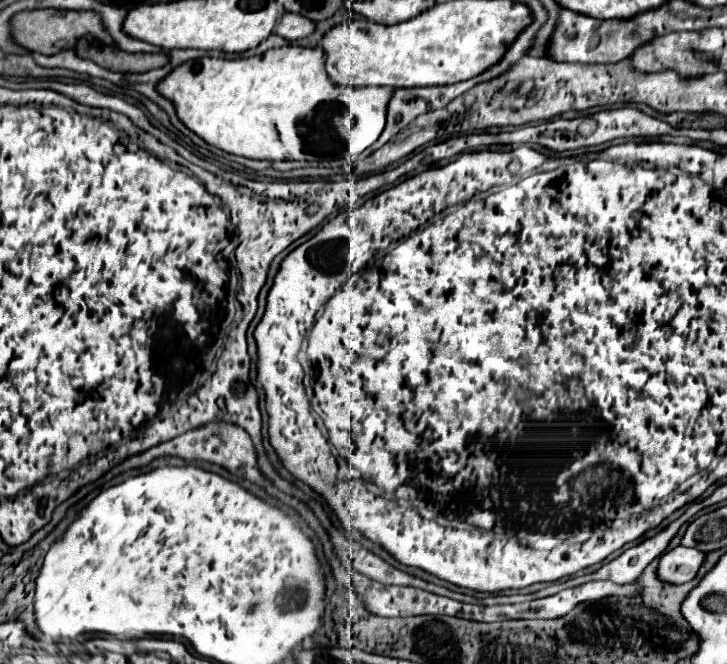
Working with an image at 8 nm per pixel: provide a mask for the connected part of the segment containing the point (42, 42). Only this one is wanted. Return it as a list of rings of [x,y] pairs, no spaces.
[[[60,9],[20,11],[10,19],[10,35],[16,45],[42,55],[54,55],[62,49],[74,49],[76,41],[84,35],[92,35],[102,43],[112,43],[112,37],[104,31],[100,17],[94,11],[60,11]]]

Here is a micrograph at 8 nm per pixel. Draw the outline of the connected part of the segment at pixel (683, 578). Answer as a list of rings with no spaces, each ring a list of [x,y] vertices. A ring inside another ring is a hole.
[[[680,545],[660,557],[658,577],[668,583],[688,583],[696,577],[704,561],[706,561],[706,553]]]

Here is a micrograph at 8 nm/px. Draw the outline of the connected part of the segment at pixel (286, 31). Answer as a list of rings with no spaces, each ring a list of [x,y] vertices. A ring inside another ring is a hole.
[[[284,11],[280,15],[280,23],[276,23],[276,35],[292,41],[292,39],[302,39],[314,31],[314,23],[310,19],[304,19],[302,15],[292,15]]]

